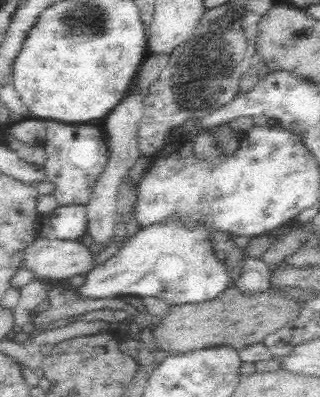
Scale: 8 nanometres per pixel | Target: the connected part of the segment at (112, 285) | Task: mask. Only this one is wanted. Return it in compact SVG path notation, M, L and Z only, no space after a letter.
M174 220L141 228L109 259L83 274L82 283L74 285L69 293L79 299L133 295L141 300L153 296L162 299L167 306L212 301L230 288L231 279L224 261L216 258L208 234L202 228L180 229L180 224Z

